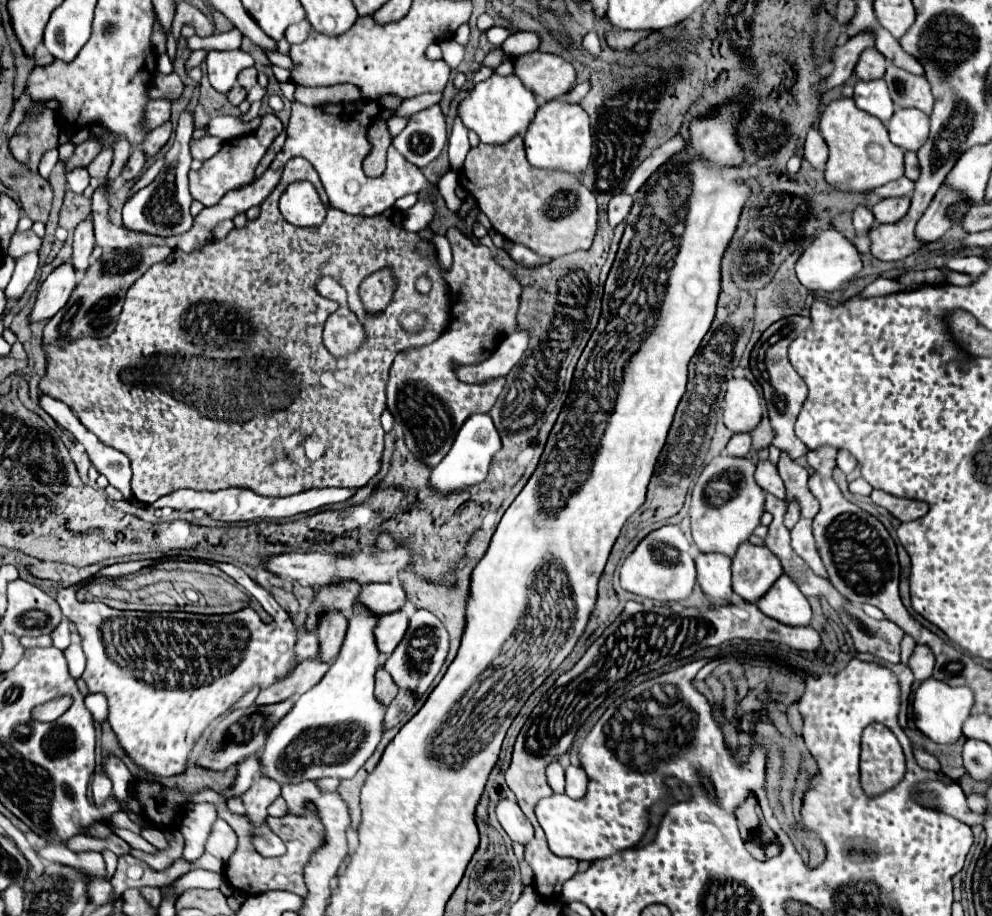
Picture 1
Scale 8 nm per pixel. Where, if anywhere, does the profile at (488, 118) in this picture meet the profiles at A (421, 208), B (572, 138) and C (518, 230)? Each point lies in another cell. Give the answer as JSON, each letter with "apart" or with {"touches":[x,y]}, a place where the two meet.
{"A":"apart","B":{"touches":[532,119]},"C":{"touches":[501,143]}}

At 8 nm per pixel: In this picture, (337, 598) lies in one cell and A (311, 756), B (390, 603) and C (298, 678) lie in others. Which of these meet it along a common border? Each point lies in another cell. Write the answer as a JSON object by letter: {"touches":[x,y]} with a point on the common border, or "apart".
{"A":{"touches":[351,608]},"B":{"touches":[359,593]},"C":"apart"}

